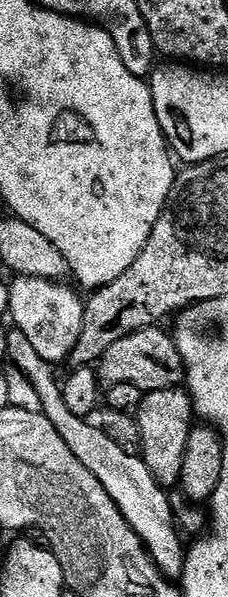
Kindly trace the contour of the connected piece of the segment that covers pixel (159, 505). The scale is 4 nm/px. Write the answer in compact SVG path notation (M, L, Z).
M32 342L26 344L26 368L21 375L25 376L30 372L25 379L34 385L34 392L38 395L37 407L42 415L48 418L48 422L52 422L52 426L56 426L56 434L64 438L68 450L72 450L72 454L76 454L76 458L80 458L80 462L84 462L84 466L92 470L100 486L108 490L108 498L116 502L128 526L132 526L132 530L136 530L138 537L145 542L148 554L154 559L159 570L166 575L167 580L177 581L181 577L182 569L186 567L187 549L184 544L182 548L183 537L174 522L167 489L158 483L141 455L117 445L108 438L108 434L101 427L93 428L89 424L91 422L89 419L77 416L68 410L68 405L62 396L63 385L58 380L54 381L54 372L50 368L53 368L51 361L40 358Z

